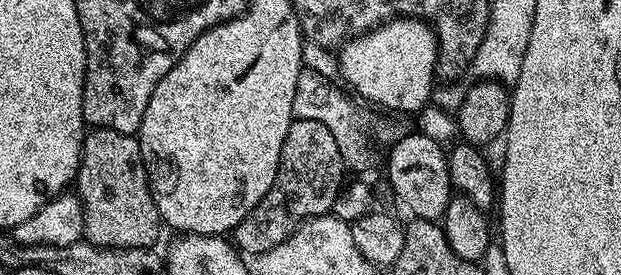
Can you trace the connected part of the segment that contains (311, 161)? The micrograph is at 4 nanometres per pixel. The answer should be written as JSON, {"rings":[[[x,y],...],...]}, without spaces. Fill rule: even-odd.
{"rings":[[[314,119],[293,120],[286,143],[282,143],[278,175],[270,191],[234,230],[237,250],[244,255],[265,253],[285,241],[301,221],[331,214],[334,203],[340,198],[340,190],[346,185],[344,172],[342,151],[338,151],[338,142],[330,130],[322,127],[322,123],[314,123]]]}

